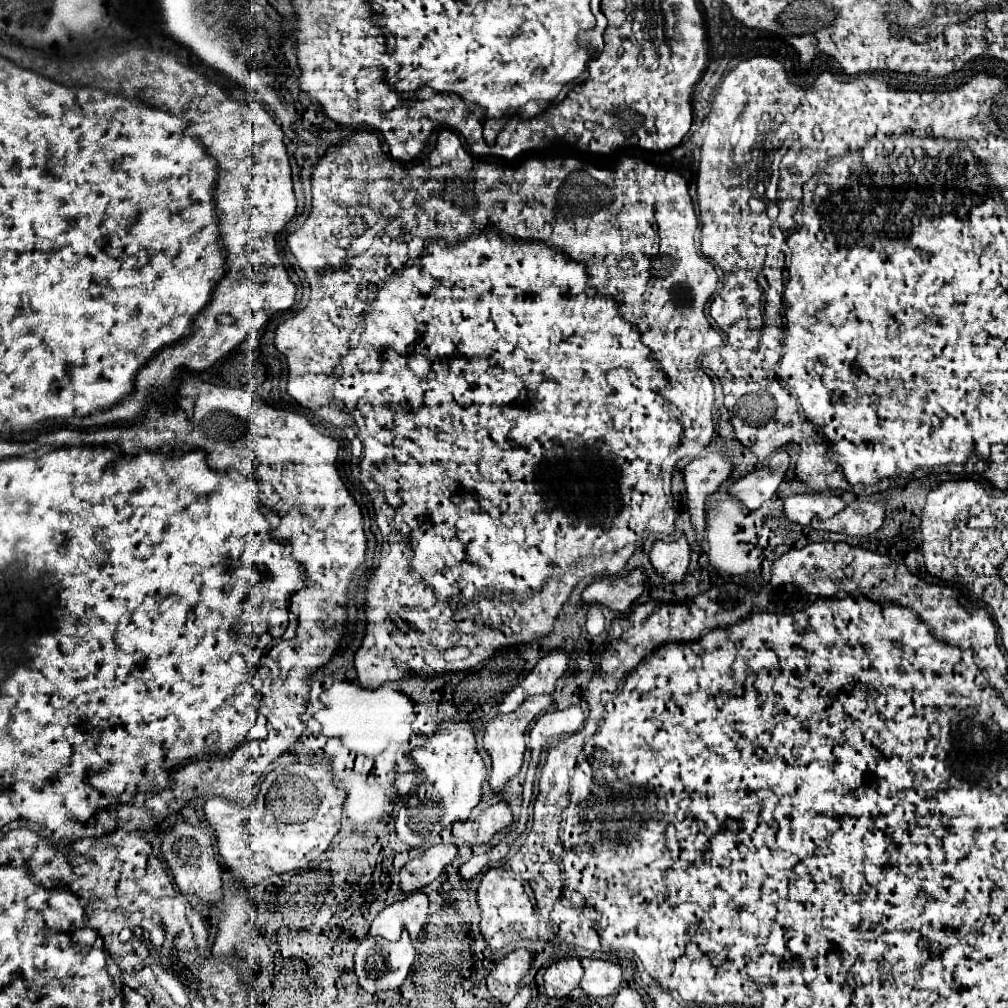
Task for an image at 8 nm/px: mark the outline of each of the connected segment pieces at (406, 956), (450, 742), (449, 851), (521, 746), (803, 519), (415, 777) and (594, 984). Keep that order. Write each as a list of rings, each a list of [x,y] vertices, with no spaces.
[[[404,931],[400,941],[390,943],[382,937],[366,937],[354,955],[354,971],[358,977],[358,985],[368,991],[368,993],[380,993],[380,991],[390,991],[390,989],[400,989],[400,985],[404,983],[404,979],[410,973],[414,961],[414,945],[408,937],[408,933]]]
[[[444,721],[438,731],[428,739],[424,747],[410,753],[416,767],[426,773],[426,791],[416,791],[408,799],[408,809],[396,817],[396,835],[406,843],[408,851],[414,851],[426,843],[430,833],[440,827],[450,827],[456,821],[466,821],[472,809],[480,803],[482,781],[486,779],[486,767],[476,751],[474,729],[466,721]]]
[[[436,845],[428,849],[424,855],[412,859],[408,865],[402,867],[399,873],[400,889],[404,893],[422,889],[424,885],[432,883],[454,857],[456,857],[454,845]]]
[[[534,695],[532,699],[526,699],[516,711],[508,713],[508,715],[496,715],[484,731],[484,749],[488,751],[490,759],[492,759],[492,773],[490,773],[490,787],[494,793],[502,793],[506,783],[510,779],[514,779],[522,767],[522,759],[524,759],[524,751],[526,751],[526,729],[528,725],[550,707],[552,697],[550,695]]]
[[[792,495],[784,501],[784,517],[790,523],[798,523],[802,527],[810,525],[814,515],[820,515],[822,519],[828,519],[830,515],[838,513],[840,499],[834,495]]]
[[[410,771],[410,773],[400,773],[400,775],[394,777],[394,789],[396,789],[396,793],[398,793],[400,797],[406,795],[406,793],[416,791],[416,789],[420,787],[420,783],[422,783],[422,777],[420,777],[418,773],[414,773],[414,771]]]
[[[582,959],[584,977],[580,987],[588,997],[608,997],[620,989],[622,969],[612,961],[602,959]]]

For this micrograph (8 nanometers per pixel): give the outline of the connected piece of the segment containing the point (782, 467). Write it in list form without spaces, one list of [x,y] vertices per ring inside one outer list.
[[[786,449],[776,451],[776,455],[772,455],[772,459],[768,459],[768,463],[762,469],[748,473],[736,483],[732,483],[728,493],[754,511],[776,493],[778,483],[784,481],[788,465],[790,465],[788,451]]]

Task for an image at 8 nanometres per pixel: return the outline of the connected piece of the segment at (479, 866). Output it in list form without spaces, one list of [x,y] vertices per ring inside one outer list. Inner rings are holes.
[[[474,857],[460,867],[460,876],[464,880],[473,879],[486,867],[486,863],[481,857]]]

